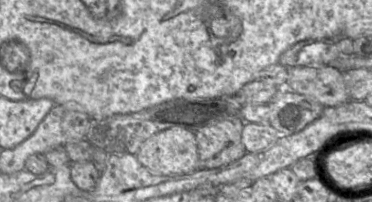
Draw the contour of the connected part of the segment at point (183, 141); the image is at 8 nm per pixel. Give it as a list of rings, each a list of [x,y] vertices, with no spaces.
[[[183,128],[157,132],[141,144],[135,157],[155,174],[179,175],[199,168],[195,134]]]

